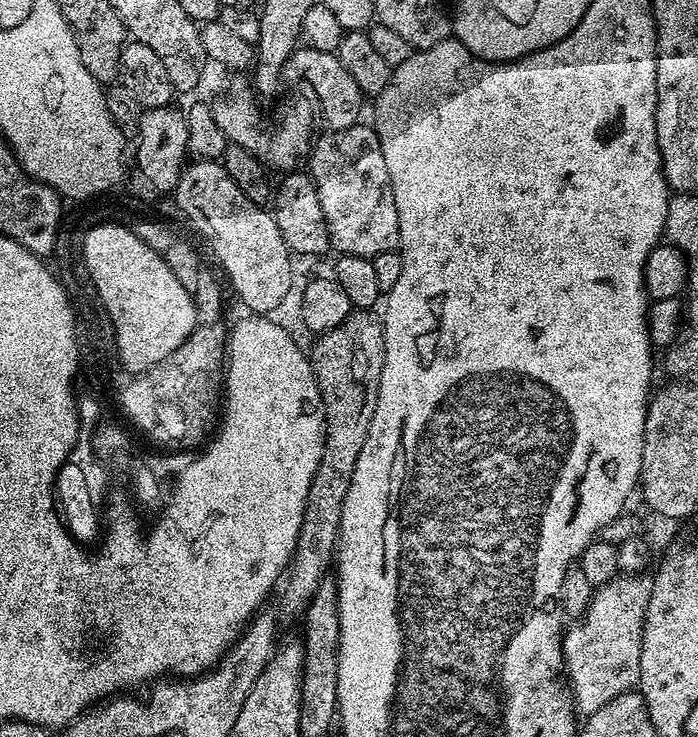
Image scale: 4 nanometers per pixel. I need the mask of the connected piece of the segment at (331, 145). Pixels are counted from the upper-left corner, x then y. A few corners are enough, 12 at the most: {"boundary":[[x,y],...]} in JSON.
{"boundary":[[375,127],[315,137],[307,171],[345,256],[395,252]]}

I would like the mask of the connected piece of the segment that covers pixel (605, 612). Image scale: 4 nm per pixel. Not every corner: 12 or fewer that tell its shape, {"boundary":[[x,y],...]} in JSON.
{"boundary":[[620,574],[562,636],[575,711],[640,683],[651,583]]}

